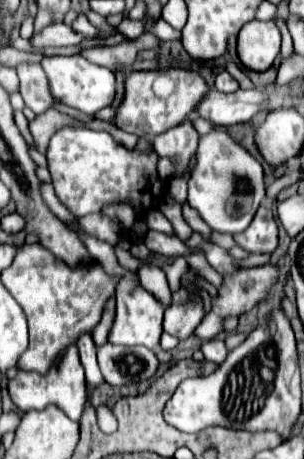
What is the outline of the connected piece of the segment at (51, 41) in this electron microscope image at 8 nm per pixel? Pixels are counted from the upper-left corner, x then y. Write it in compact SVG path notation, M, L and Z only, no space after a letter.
M63 23L49 25L39 35L31 37L33 47L47 47L47 45L53 45L53 47L75 47L75 45L81 45L83 41L85 41L83 35L75 33L71 27L67 27Z

